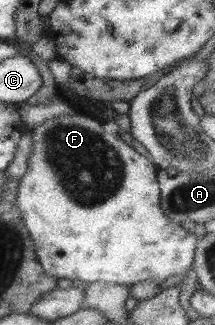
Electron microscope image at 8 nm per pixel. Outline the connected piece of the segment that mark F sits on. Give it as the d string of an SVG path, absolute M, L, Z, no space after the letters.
M73 114L61 115L47 119L40 125L31 130L32 134L32 151L28 160L28 167L25 174L18 179L18 190L16 205L23 219L26 221L30 239L32 240L35 256L41 268L51 276L57 278L67 278L67 280L81 280L85 283L103 281L113 284L132 285L142 280L165 281L168 276L181 276L187 272L194 259L194 250L198 241L192 233L181 229L180 224L167 219L162 213L159 205L159 187L156 172L159 169L153 162L146 157L139 155L131 145L127 145L118 136L108 134L103 131L101 124L85 115L77 116Z

